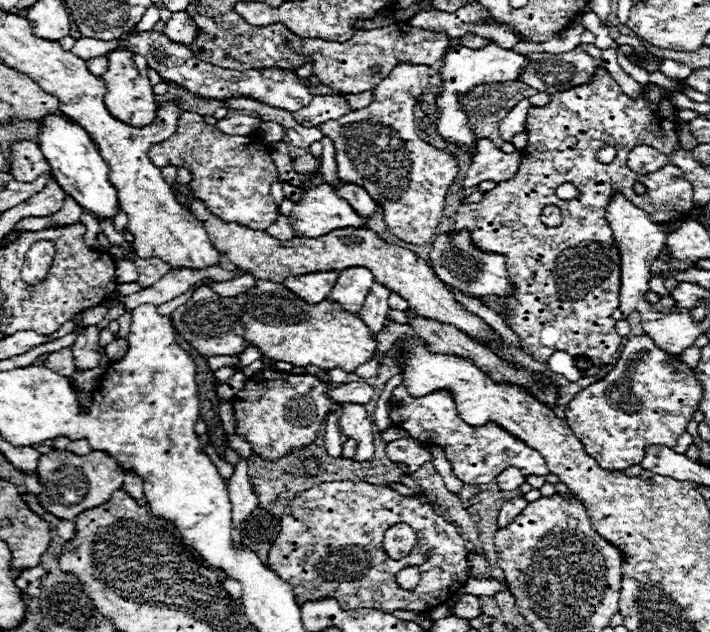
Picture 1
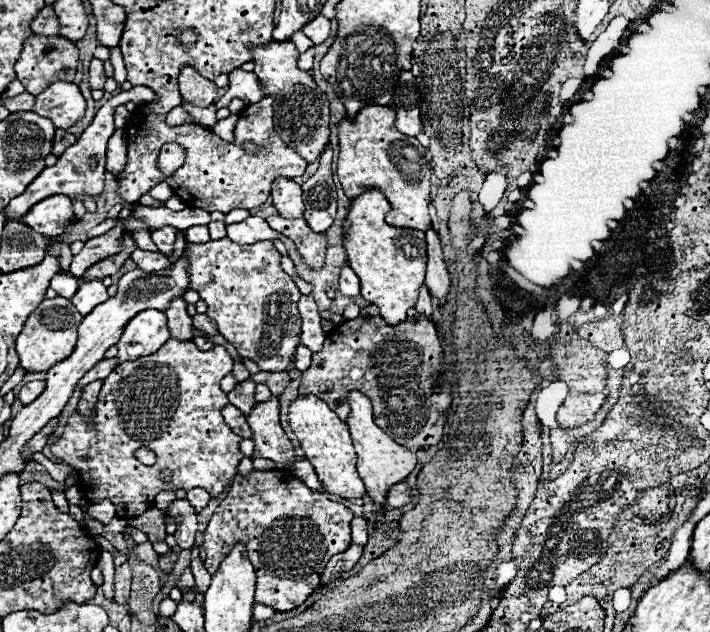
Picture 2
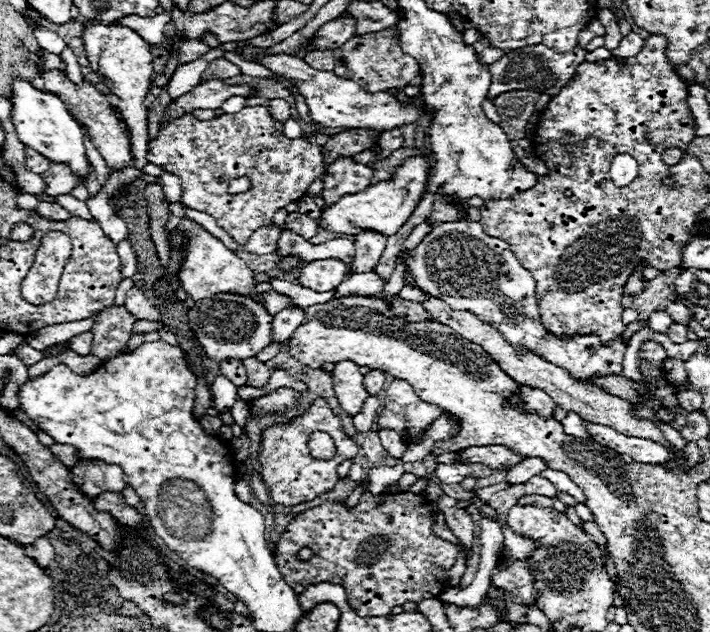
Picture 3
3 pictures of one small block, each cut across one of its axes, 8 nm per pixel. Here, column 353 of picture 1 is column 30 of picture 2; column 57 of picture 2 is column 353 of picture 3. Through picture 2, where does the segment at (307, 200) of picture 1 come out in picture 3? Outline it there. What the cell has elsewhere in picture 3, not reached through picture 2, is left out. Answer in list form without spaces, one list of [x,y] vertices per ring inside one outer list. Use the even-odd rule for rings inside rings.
[[[408,158],[392,176],[392,180],[380,182],[376,186],[366,188],[360,194],[346,194],[332,206],[322,206],[322,216],[316,220],[316,224],[330,232],[350,234],[356,236],[362,230],[380,232],[384,236],[390,236],[400,230],[400,226],[408,220],[408,216],[414,212],[416,204],[420,202],[426,186],[426,162],[422,158]]]

